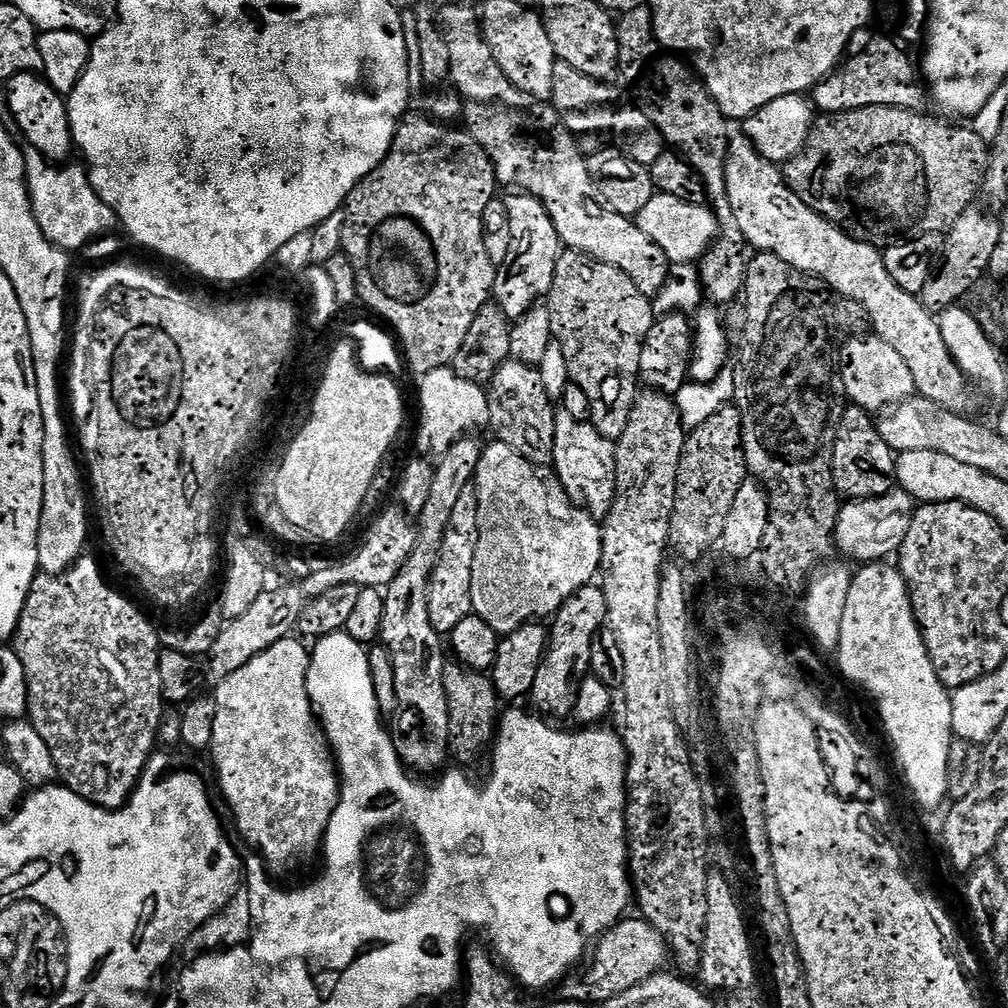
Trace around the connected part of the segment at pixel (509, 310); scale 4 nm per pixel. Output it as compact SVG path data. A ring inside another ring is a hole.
M527 194L503 197L506 214L510 214L510 251L496 269L496 281L492 287L494 303L508 315L509 321L521 320L531 308L537 307L547 297L554 282L554 270L562 251L558 238L558 230L554 230L554 222L550 222L550 214L546 214L546 206L538 198Z

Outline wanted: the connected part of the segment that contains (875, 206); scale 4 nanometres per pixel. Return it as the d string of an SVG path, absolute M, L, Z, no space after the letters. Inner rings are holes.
M866 106L862 110L817 115L802 151L783 165L784 179L806 206L864 244L887 246L918 236L947 233L964 211L973 207L972 199L981 195L990 145L970 126L955 128L927 116L894 106Z

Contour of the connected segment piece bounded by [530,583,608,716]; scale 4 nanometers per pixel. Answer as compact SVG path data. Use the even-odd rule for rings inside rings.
M595 583L574 590L574 594L566 598L566 602L556 611L551 621L548 647L544 650L544 661L538 666L530 700L541 704L546 711L557 712L560 716L567 712L568 715L575 713L580 682L590 672L590 646L594 642L594 634L605 627L607 618L604 589Z

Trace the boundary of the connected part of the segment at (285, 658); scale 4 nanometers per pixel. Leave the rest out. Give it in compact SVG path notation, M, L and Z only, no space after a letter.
M285 638L274 642L274 646L267 648L262 654L258 654L242 670L234 670L230 678L219 681L215 685L216 693L216 713L214 714L214 738L210 755L216 759L214 776L218 781L218 791L234 821L235 831L244 838L245 844L251 846L258 853L261 860L273 873L292 872L299 864L308 864L312 859L317 859L321 851L324 834L328 831L328 823L334 814L336 805L340 802L340 782L338 779L338 769L332 755L332 749L328 746L328 738L324 734L323 728L316 714L316 709L312 706L312 700L308 696L308 662L310 659L309 649L304 649L305 641L300 638Z

